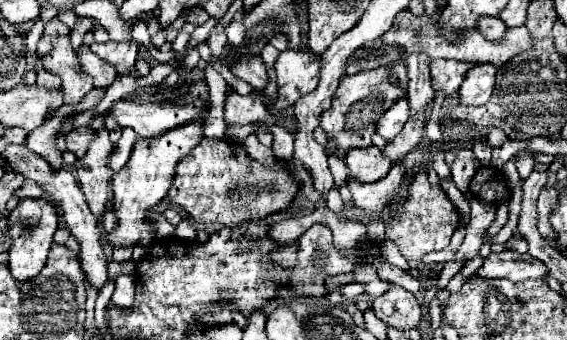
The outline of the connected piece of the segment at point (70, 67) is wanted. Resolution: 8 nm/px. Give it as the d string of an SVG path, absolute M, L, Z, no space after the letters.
M58 39L54 43L54 49L46 57L42 57L42 65L62 79L66 105L78 105L82 97L94 87L90 75L86 75L82 71L82 65L78 63L78 55L74 53L70 39Z

